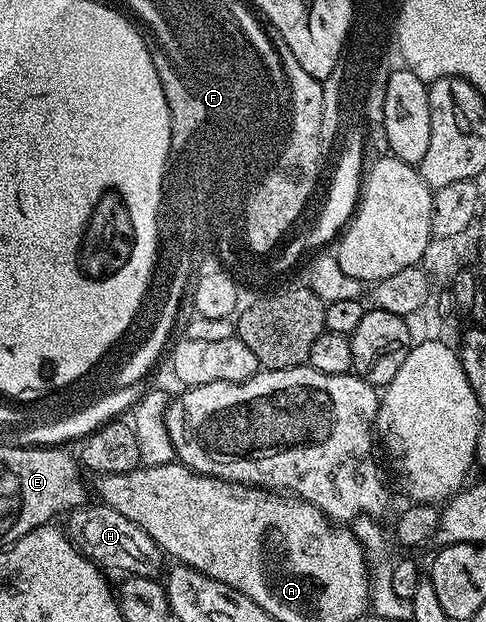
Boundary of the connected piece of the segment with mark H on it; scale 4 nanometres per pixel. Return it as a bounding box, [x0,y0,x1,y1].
[66,502,165,578]

